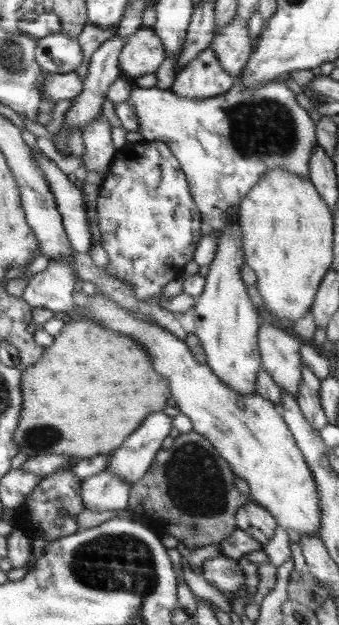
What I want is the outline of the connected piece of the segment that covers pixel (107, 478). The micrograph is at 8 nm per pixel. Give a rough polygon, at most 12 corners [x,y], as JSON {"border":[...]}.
{"border":[[102,471],[82,481],[93,511],[124,509],[132,485]]}

